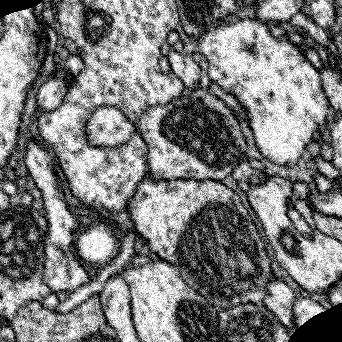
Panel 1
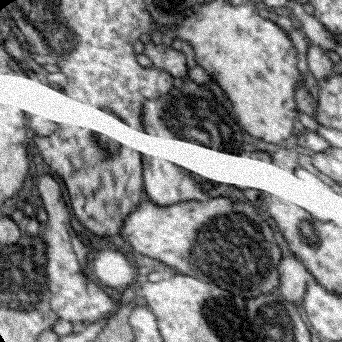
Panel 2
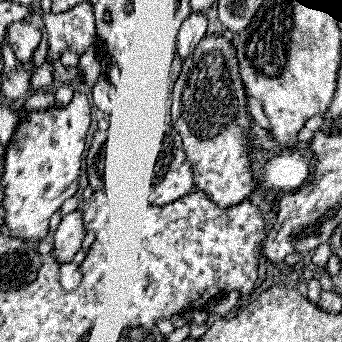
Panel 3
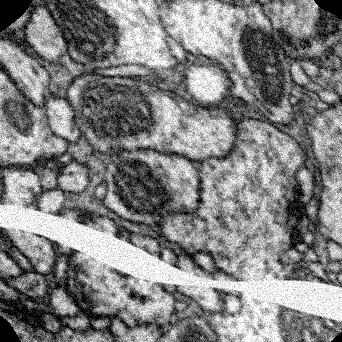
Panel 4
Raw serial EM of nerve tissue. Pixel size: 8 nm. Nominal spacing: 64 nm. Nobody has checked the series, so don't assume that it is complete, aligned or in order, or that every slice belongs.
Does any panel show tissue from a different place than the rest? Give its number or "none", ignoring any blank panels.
none

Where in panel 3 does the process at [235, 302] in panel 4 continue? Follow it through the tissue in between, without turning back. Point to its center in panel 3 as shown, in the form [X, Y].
[69, 277]

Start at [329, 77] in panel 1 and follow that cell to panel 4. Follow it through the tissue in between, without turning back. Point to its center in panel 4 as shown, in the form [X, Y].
[31, 284]

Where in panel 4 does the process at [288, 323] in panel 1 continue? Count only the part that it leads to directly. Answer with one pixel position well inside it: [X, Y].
[60, 117]

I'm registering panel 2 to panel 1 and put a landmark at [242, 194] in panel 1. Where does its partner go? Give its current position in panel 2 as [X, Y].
[246, 199]

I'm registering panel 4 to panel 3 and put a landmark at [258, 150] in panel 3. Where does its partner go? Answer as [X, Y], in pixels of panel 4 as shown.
[180, 90]

